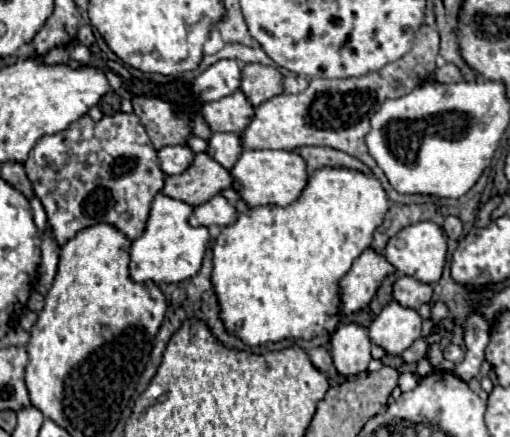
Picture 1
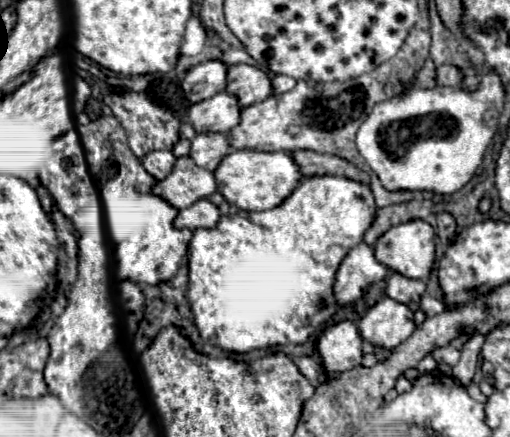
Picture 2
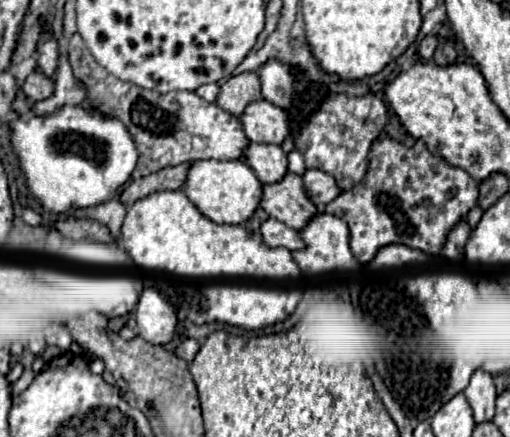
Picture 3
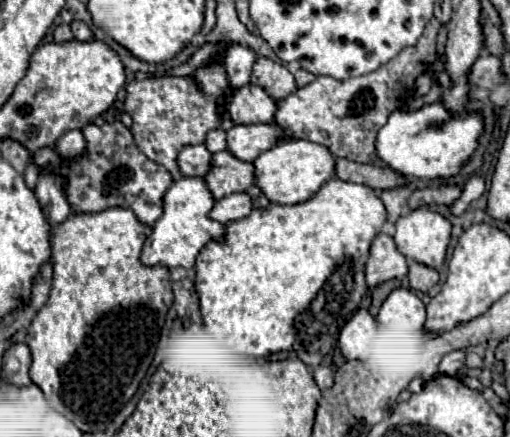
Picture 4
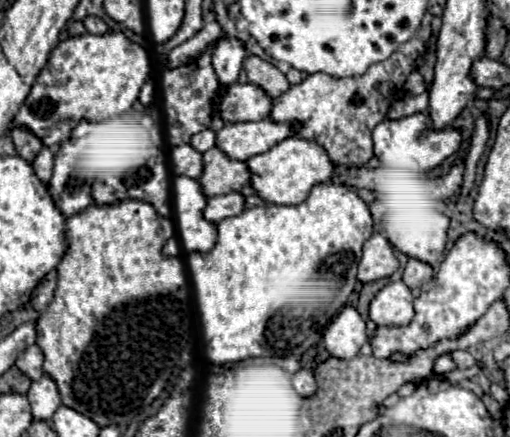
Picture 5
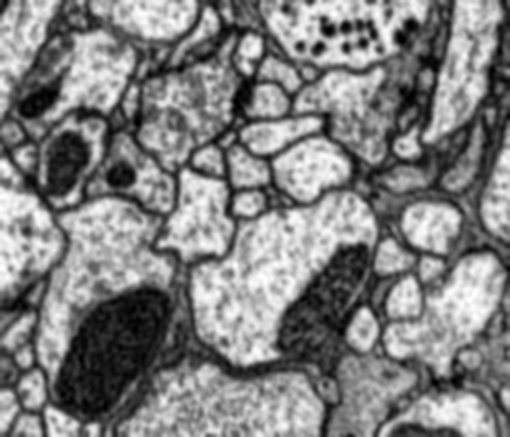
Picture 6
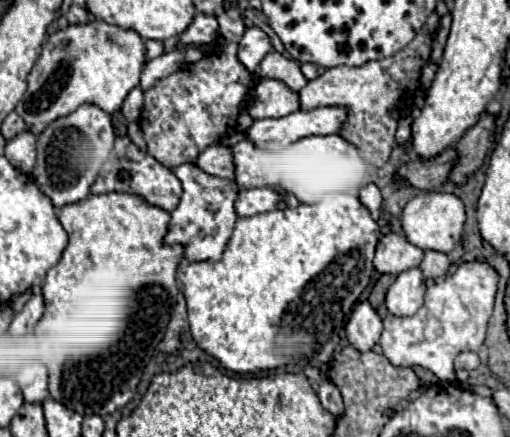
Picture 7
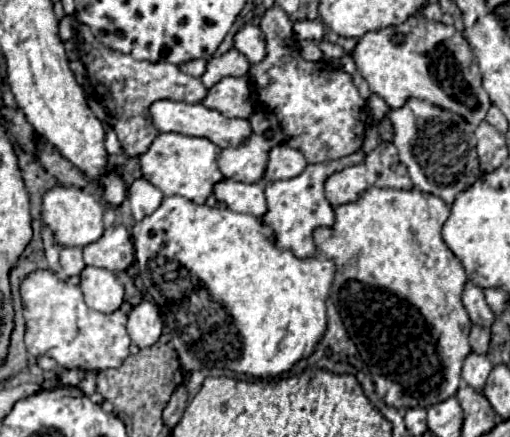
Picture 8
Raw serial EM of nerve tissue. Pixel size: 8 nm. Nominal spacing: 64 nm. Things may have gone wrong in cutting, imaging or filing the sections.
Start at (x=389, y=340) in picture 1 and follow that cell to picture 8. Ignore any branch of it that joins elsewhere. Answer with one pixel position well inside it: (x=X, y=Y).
(x=102, y=291)

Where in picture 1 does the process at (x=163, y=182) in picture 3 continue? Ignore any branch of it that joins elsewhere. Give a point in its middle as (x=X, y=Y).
(x=316, y=157)

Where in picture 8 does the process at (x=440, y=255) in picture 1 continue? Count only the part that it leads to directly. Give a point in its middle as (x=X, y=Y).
(x=75, y=219)

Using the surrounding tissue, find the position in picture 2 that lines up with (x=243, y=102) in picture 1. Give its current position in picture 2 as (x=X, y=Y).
(x=222, y=106)

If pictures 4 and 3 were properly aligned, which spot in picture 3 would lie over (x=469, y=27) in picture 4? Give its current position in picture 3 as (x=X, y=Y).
(x=39, y=39)

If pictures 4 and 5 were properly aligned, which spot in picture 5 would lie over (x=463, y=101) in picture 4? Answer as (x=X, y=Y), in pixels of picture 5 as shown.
(x=455, y=101)

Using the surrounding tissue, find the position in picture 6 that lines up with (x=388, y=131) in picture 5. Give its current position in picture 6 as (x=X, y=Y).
(x=398, y=131)

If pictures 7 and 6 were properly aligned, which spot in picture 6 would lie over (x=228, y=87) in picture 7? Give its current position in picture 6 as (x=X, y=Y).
(x=228, y=87)

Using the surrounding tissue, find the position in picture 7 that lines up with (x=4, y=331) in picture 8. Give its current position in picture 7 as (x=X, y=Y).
(x=505, y=331)

